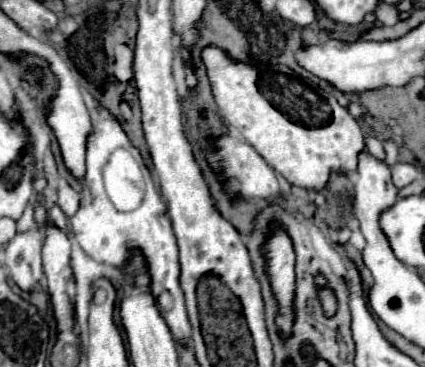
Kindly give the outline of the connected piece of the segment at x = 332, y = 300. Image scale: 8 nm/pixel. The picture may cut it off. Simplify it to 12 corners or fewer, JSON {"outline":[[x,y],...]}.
{"outline":[[320,289],[320,301],[326,315],[336,311],[332,291]]}

